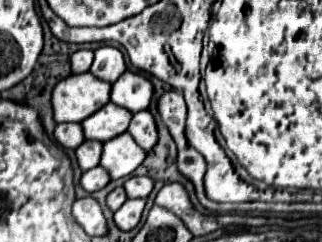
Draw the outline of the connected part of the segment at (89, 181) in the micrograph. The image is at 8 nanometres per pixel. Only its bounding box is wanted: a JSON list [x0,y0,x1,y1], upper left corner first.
[80,165,110,193]

